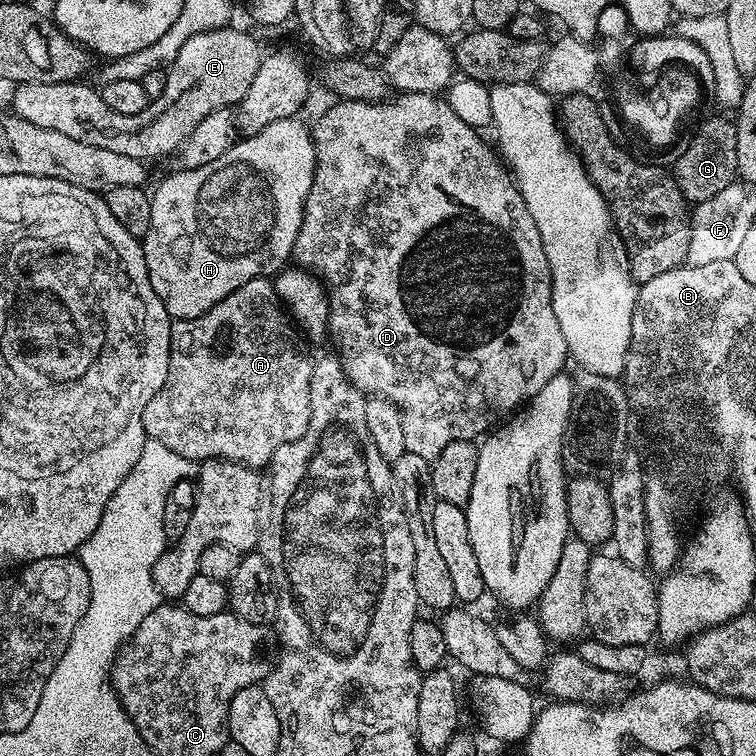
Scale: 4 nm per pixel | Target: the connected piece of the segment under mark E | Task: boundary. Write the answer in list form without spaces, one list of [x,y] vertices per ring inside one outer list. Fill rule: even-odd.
[[[233,26],[210,29],[209,32],[194,34],[179,51],[171,67],[167,69],[166,90],[157,100],[151,101],[146,110],[137,116],[118,116],[106,102],[102,102],[99,91],[91,88],[88,82],[70,84],[25,84],[15,89],[12,96],[11,111],[26,122],[34,122],[34,126],[42,126],[46,130],[58,130],[58,134],[66,134],[77,142],[90,142],[90,146],[102,146],[105,150],[115,150],[117,154],[130,154],[130,158],[138,158],[145,162],[156,160],[159,156],[171,157],[180,151],[180,147],[194,134],[194,128],[202,118],[214,114],[214,110],[232,108],[239,104],[250,90],[250,82],[254,82],[254,74],[258,74],[258,66],[262,59],[262,51],[256,40],[248,32],[239,32]]]

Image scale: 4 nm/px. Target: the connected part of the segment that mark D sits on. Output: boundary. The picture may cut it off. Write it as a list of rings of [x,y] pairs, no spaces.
[[[401,92],[383,102],[340,100],[336,102],[333,108],[326,109],[317,118],[316,125],[313,123],[310,131],[314,142],[314,150],[316,151],[316,169],[310,186],[310,194],[306,198],[306,206],[302,214],[302,226],[298,230],[298,238],[292,247],[292,256],[299,267],[320,277],[328,293],[328,336],[330,340],[336,343],[337,349],[335,348],[335,351],[338,353],[340,362],[343,364],[353,386],[369,397],[380,397],[395,404],[401,414],[406,452],[422,454],[422,458],[426,458],[431,462],[435,460],[438,454],[442,454],[442,450],[446,450],[446,446],[450,446],[450,442],[455,440],[475,441],[477,439],[476,436],[481,435],[480,437],[483,437],[485,434],[491,433],[501,421],[511,417],[521,405],[532,400],[534,394],[538,394],[538,390],[542,390],[542,386],[546,386],[546,382],[550,382],[550,378],[561,375],[565,371],[564,363],[569,363],[570,357],[566,346],[566,338],[562,334],[562,326],[558,326],[558,317],[554,315],[552,275],[550,274],[550,266],[546,262],[546,250],[542,246],[542,238],[538,234],[538,226],[534,226],[534,218],[530,214],[519,188],[516,186],[515,179],[510,175],[509,169],[502,163],[501,157],[494,151],[493,145],[491,148],[480,137],[483,135],[477,129],[466,126],[466,122],[462,122],[462,118],[458,118],[458,114],[454,114],[454,110],[450,110],[447,99],[443,95],[430,92]]]

